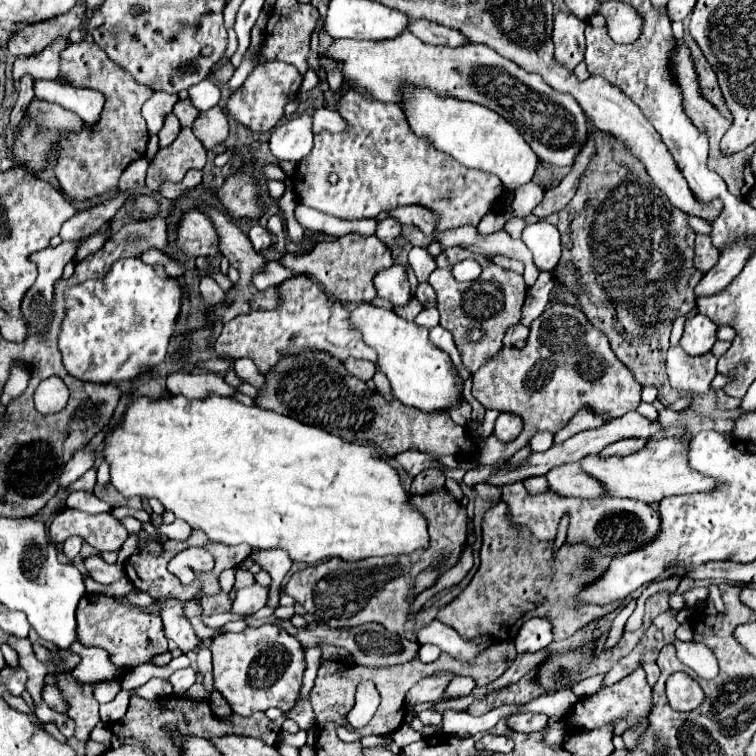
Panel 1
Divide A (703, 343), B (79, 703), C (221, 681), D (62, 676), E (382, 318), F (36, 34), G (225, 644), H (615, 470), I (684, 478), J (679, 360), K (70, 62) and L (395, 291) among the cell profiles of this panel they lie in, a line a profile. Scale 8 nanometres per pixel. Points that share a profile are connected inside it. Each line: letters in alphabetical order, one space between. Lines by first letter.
A
B D
C G
E
F
H I
J
K
L

